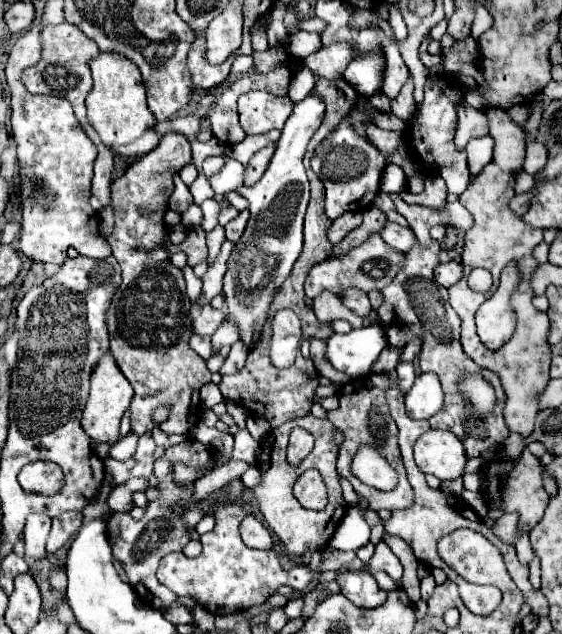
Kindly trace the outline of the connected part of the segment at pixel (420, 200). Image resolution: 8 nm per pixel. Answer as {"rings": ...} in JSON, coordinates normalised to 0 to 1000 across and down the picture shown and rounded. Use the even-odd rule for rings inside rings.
{"rings":[[[762,276],[758,279],[758,298],[747,306],[733,306],[721,301],[710,306],[712,312],[726,322],[754,323],[754,326],[769,326],[769,330],[790,330],[794,326],[794,292],[790,282],[783,282],[779,276]]]}

